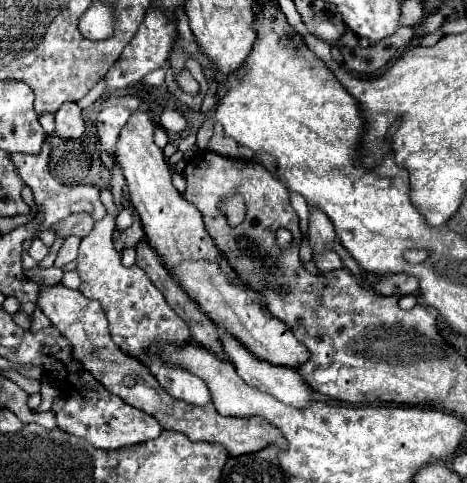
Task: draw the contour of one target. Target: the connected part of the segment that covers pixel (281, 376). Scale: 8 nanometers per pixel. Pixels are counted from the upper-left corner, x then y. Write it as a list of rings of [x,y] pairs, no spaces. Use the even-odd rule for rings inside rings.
[[[211,320],[211,324],[213,324],[213,326],[217,328],[217,332],[219,332],[219,340],[221,340],[221,344],[223,344],[223,352],[227,354],[227,358],[229,358],[231,364],[235,366],[237,374],[239,374],[249,386],[255,386],[255,388],[259,388],[259,390],[265,390],[267,394],[275,396],[277,400],[281,400],[281,402],[285,402],[285,404],[289,404],[289,406],[303,408],[303,406],[307,406],[307,404],[311,402],[311,390],[309,390],[309,386],[299,378],[299,374],[295,372],[295,368],[275,366],[275,364],[265,362],[265,360],[259,360],[255,354],[251,354],[251,350],[249,350],[247,346],[243,346],[241,342],[237,342],[237,338],[235,338],[231,332],[227,332],[225,328],[217,326],[213,320]]]

